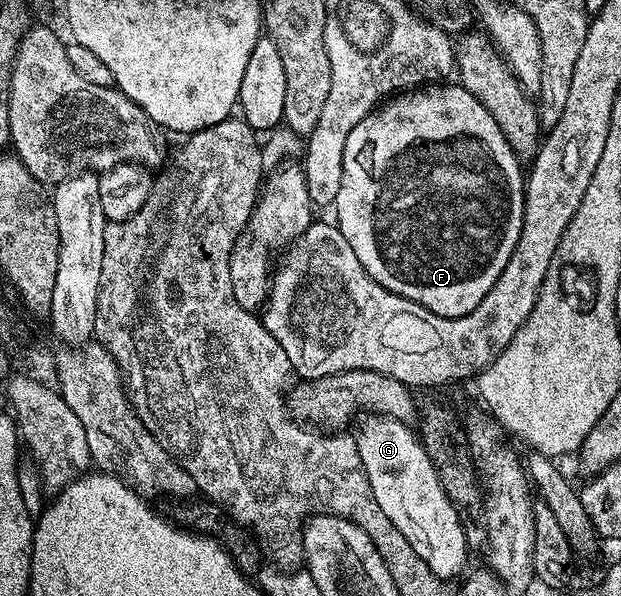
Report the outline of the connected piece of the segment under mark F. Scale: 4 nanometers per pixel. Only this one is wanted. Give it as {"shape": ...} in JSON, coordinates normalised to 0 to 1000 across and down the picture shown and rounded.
{"shape":[[[699,138],[673,144],[663,151],[647,153],[601,183],[593,195],[559,225],[559,245],[552,245],[552,305],[546,305],[546,326],[539,341],[543,384],[559,399],[565,419],[572,419],[572,433],[585,440],[585,453],[610,473],[623,487],[655,500],[662,507],[675,507],[688,520],[709,530],[744,530],[771,507],[797,480],[804,460],[810,460],[810,446],[823,433],[829,413],[836,406],[836,393],[842,386],[845,371],[845,304],[847,290],[842,287],[841,270],[823,252],[810,218],[804,218],[804,205],[791,198],[784,178],[765,164],[752,149],[736,138]]]}

